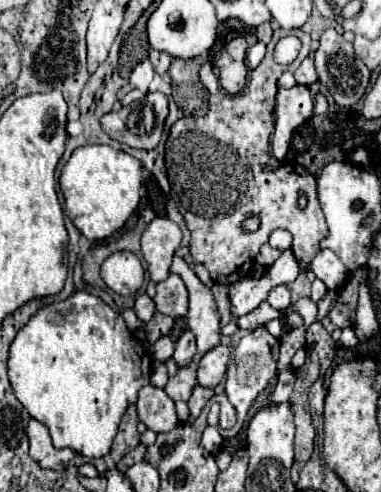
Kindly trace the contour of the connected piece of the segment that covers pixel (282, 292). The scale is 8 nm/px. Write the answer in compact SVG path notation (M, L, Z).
M276 286L274 290L270 290L266 302L278 312L284 312L286 308L290 308L290 290L286 286Z

